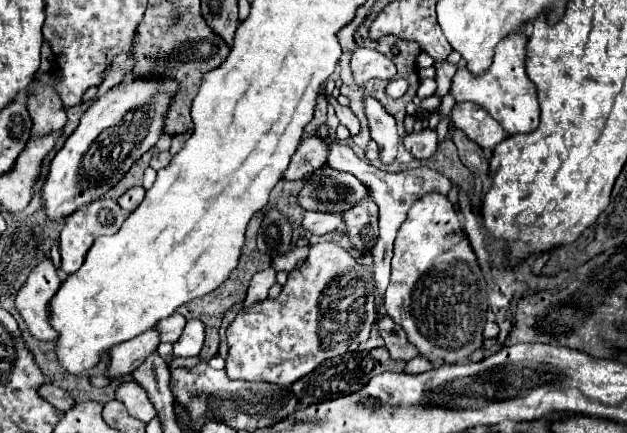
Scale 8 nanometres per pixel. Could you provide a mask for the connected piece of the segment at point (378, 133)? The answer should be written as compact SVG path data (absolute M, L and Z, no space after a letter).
M364 96L364 112L368 118L372 140L376 140L380 144L380 160L384 164L390 164L396 158L396 150L398 150L396 120L372 96Z

